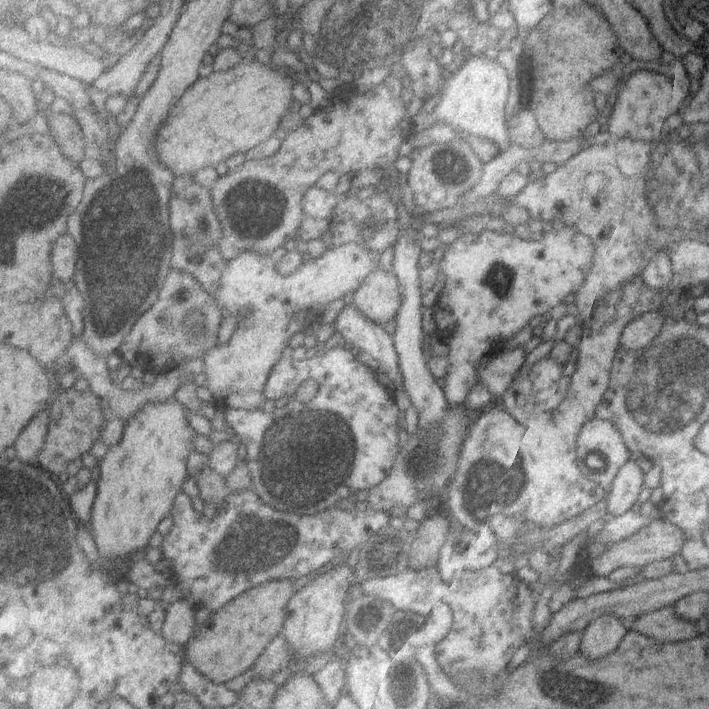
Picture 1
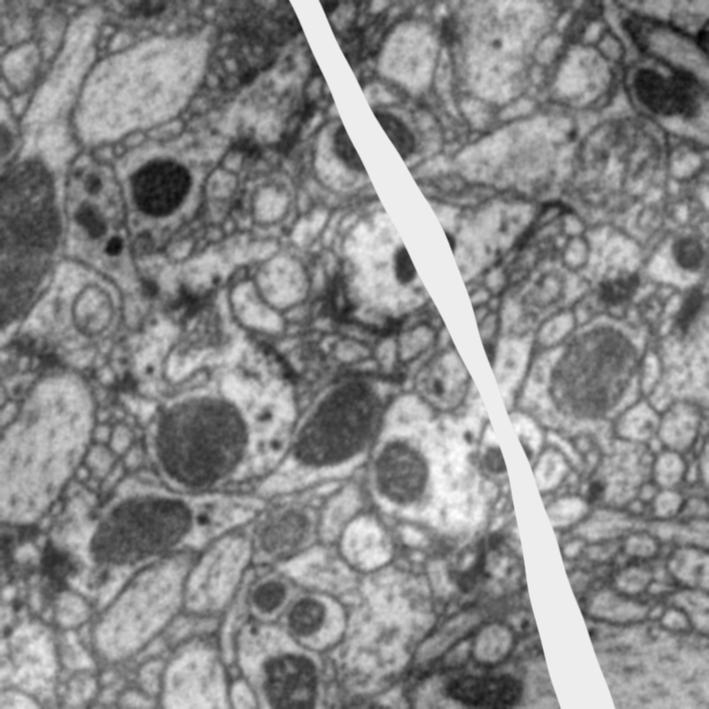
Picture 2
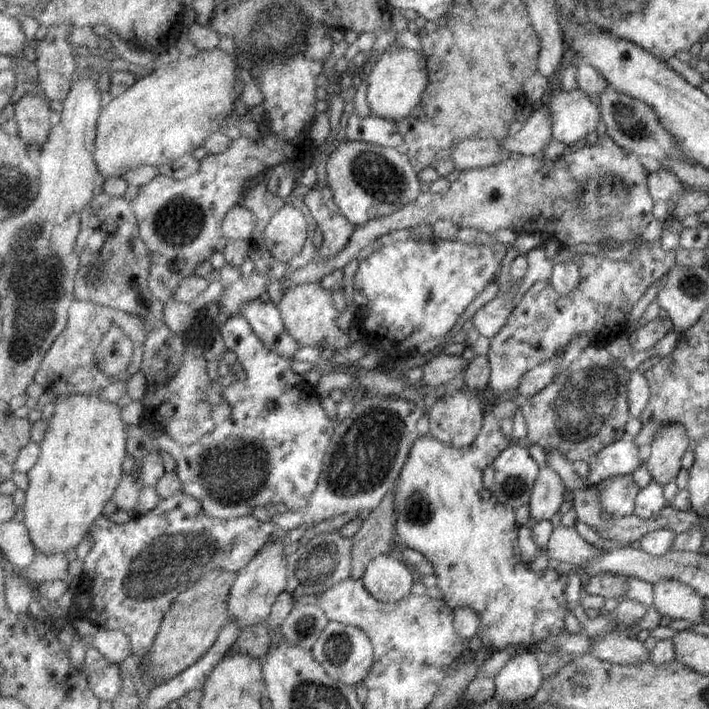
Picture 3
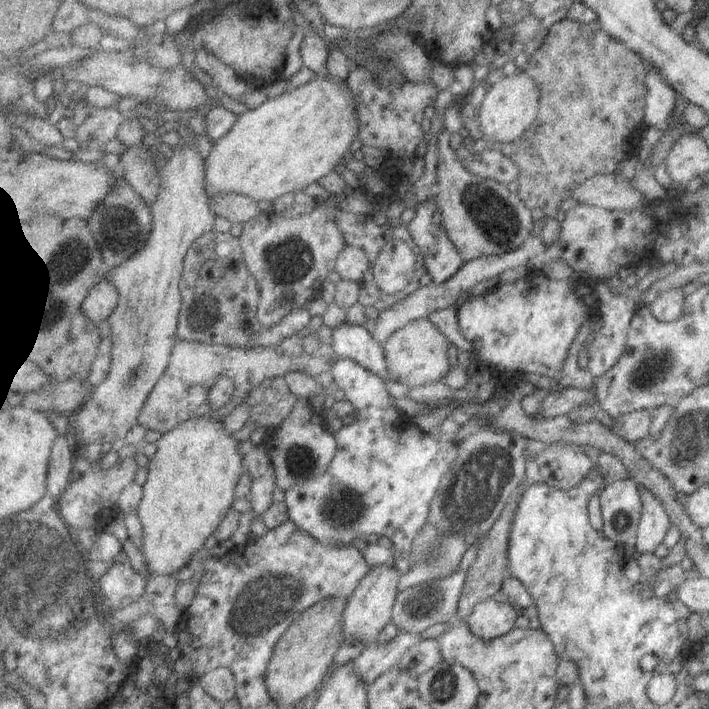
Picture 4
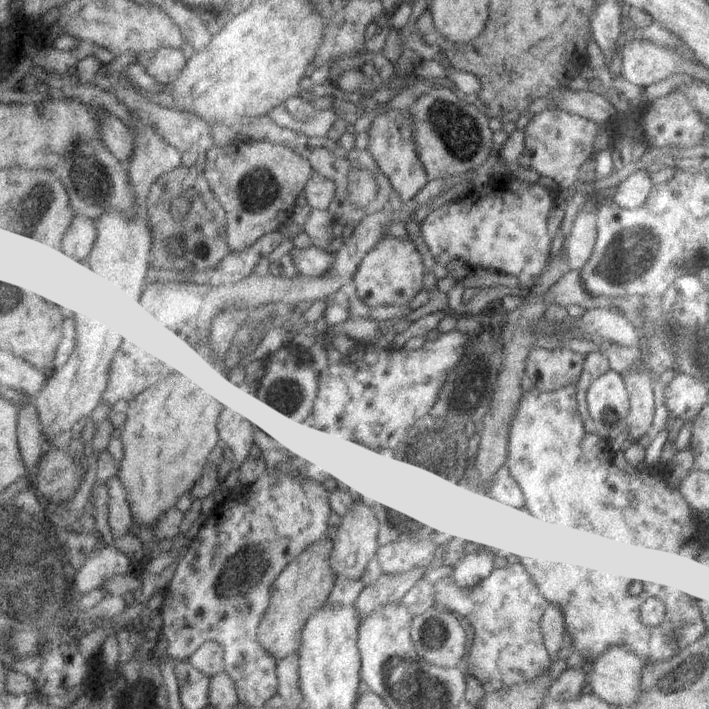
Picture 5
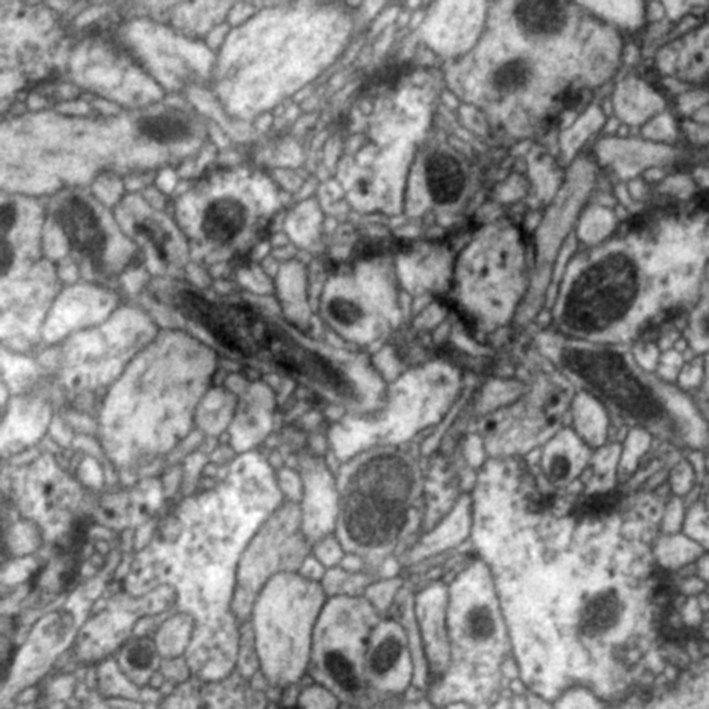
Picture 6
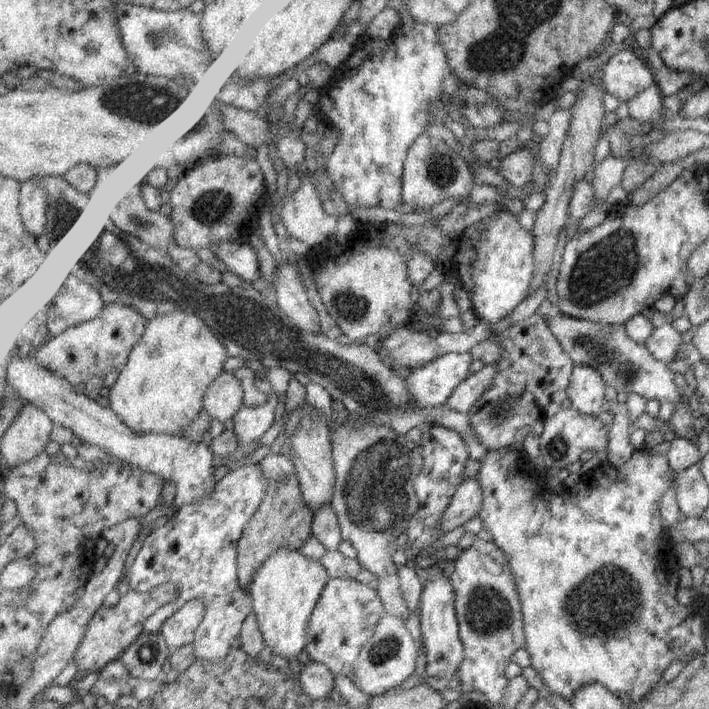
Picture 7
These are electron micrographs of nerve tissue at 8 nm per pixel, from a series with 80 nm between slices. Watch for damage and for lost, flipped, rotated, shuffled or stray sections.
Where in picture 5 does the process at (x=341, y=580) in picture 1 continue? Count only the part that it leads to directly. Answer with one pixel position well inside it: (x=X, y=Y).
(x=356, y=540)

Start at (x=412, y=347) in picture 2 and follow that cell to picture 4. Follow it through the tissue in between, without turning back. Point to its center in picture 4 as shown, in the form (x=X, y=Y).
(x=557, y=404)

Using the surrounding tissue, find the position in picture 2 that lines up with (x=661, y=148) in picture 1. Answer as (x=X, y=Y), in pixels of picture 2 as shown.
(x=581, y=137)

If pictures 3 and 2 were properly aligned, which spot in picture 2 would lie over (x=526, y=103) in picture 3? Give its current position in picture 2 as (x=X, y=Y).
(x=545, y=67)

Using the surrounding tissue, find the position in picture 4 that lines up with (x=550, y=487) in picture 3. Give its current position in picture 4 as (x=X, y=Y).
(x=656, y=524)

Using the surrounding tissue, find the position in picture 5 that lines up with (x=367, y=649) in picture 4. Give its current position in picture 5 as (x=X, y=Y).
(x=353, y=604)

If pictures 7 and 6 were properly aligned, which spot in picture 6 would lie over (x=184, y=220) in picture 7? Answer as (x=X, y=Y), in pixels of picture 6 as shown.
(x=191, y=230)

